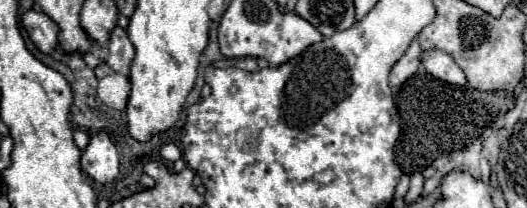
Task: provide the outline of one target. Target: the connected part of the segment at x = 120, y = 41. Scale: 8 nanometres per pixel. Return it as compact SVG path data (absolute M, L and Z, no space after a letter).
M113 29L111 31L111 39L109 39L109 55L107 55L107 65L111 69L115 69L121 75L129 75L129 67L131 67L131 59L135 55L135 47L129 41L129 35L125 29Z

